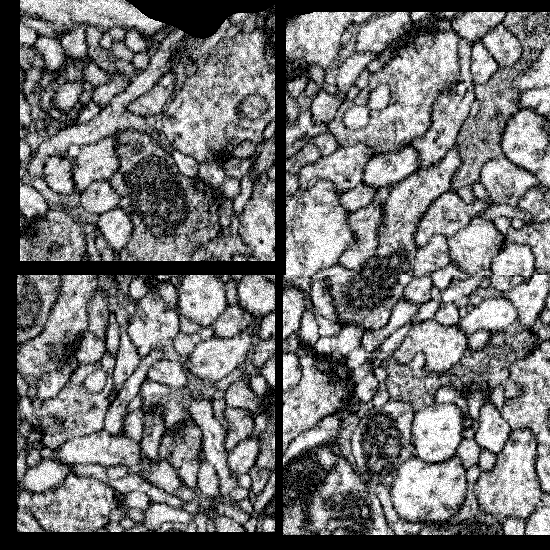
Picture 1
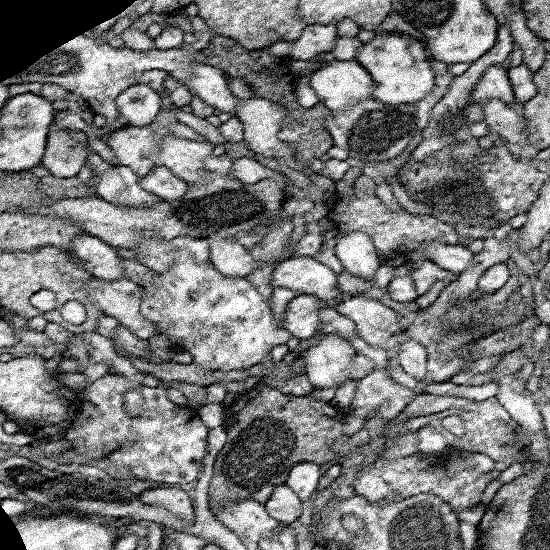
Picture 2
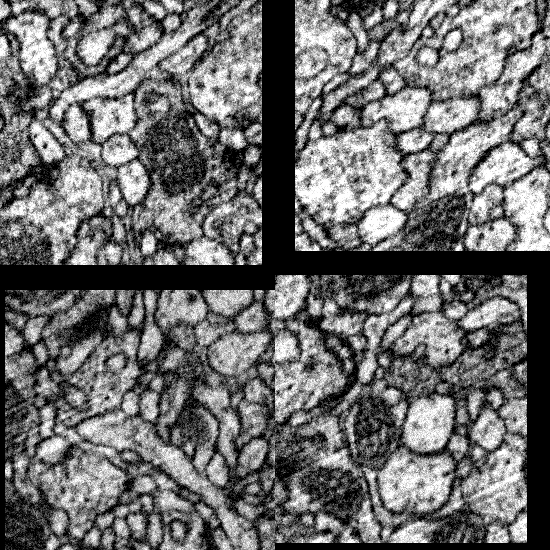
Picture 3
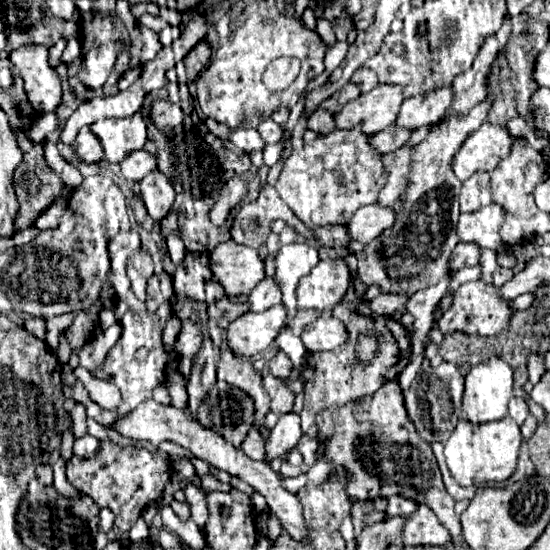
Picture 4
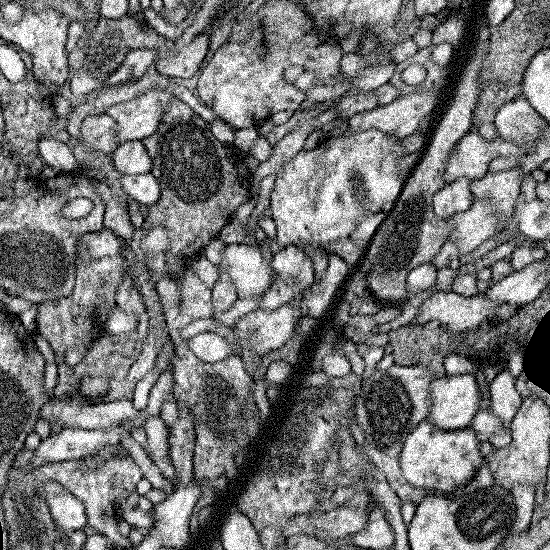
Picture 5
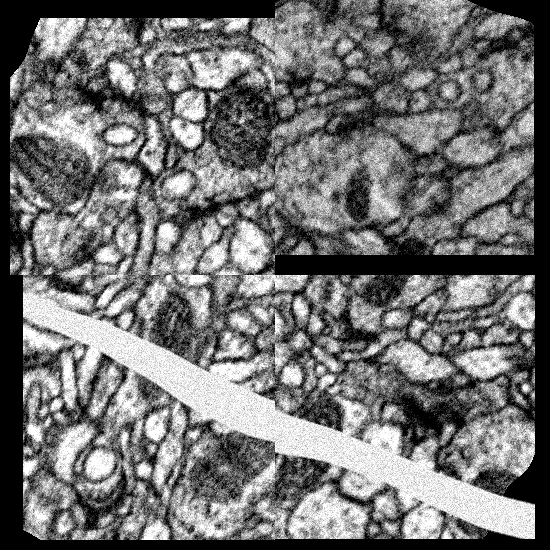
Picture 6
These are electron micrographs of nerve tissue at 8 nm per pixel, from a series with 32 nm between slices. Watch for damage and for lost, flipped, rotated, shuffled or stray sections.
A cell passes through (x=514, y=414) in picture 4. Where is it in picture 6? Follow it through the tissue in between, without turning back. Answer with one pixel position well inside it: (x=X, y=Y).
(x=386, y=507)

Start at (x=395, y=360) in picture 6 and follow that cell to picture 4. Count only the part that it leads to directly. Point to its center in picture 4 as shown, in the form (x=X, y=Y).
(x=477, y=311)

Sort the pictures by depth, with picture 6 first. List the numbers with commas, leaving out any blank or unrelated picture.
6, 5, 2, 1, 3, 4

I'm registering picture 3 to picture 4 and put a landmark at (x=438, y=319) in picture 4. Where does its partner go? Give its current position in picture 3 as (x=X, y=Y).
(x=387, y=346)

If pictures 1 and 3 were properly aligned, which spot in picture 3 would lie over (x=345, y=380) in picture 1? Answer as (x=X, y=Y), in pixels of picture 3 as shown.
(x=346, y=362)

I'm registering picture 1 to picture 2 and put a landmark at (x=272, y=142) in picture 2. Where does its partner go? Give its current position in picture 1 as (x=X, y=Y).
(x=419, y=344)

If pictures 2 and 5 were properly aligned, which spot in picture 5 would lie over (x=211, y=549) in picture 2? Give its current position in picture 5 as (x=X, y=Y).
(x=127, y=73)

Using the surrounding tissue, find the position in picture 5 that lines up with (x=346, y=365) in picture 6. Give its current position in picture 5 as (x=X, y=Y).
(x=387, y=336)

